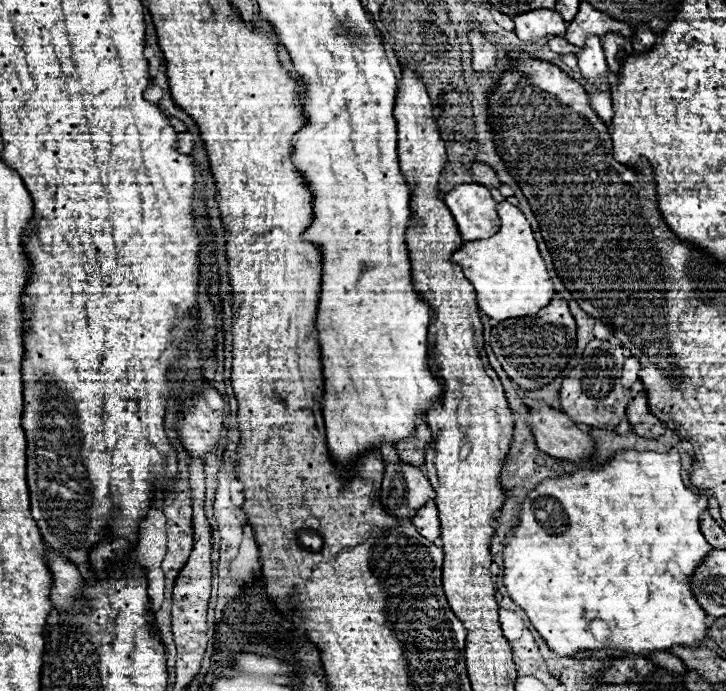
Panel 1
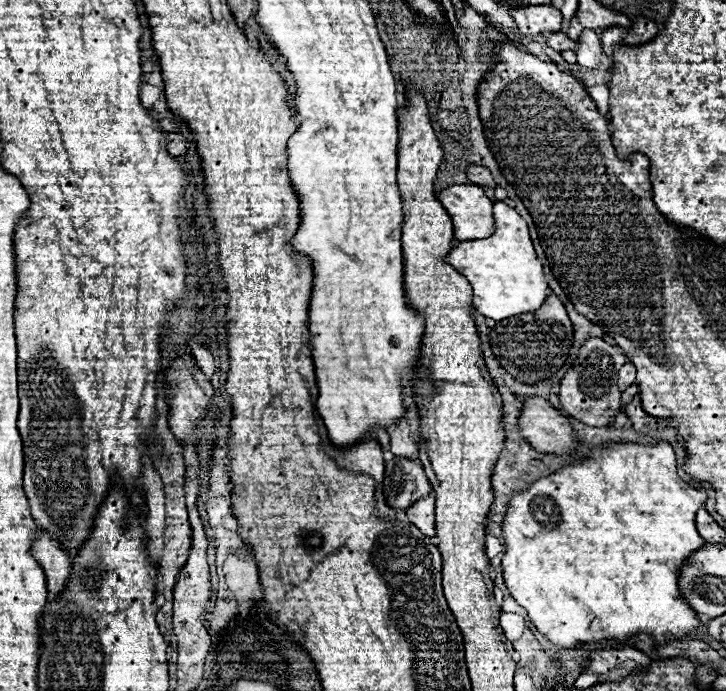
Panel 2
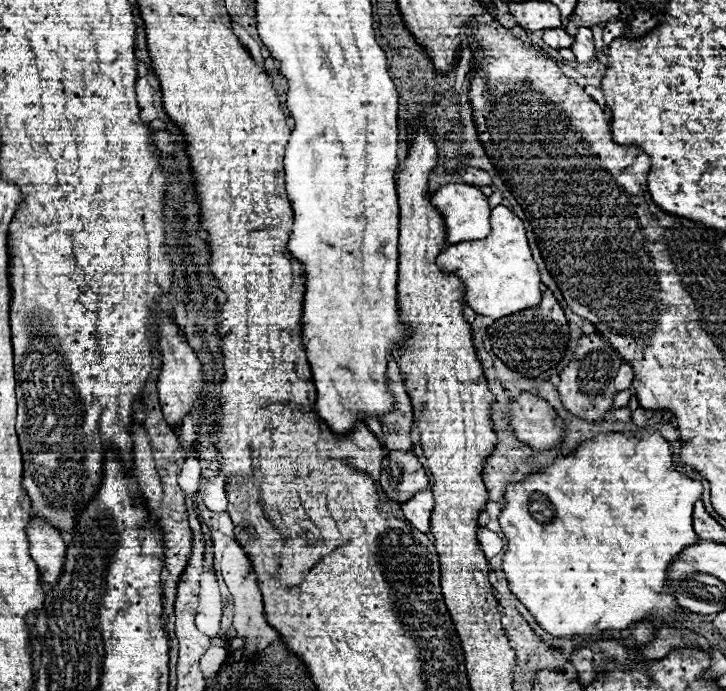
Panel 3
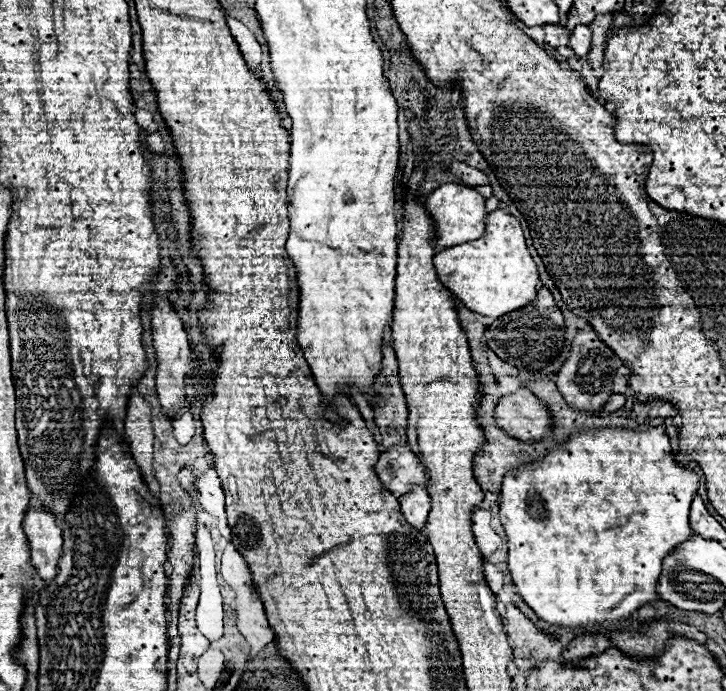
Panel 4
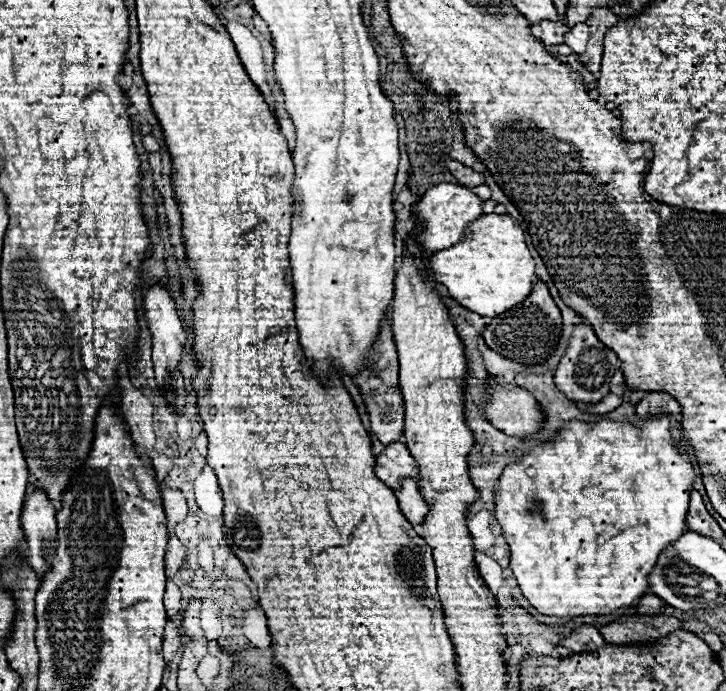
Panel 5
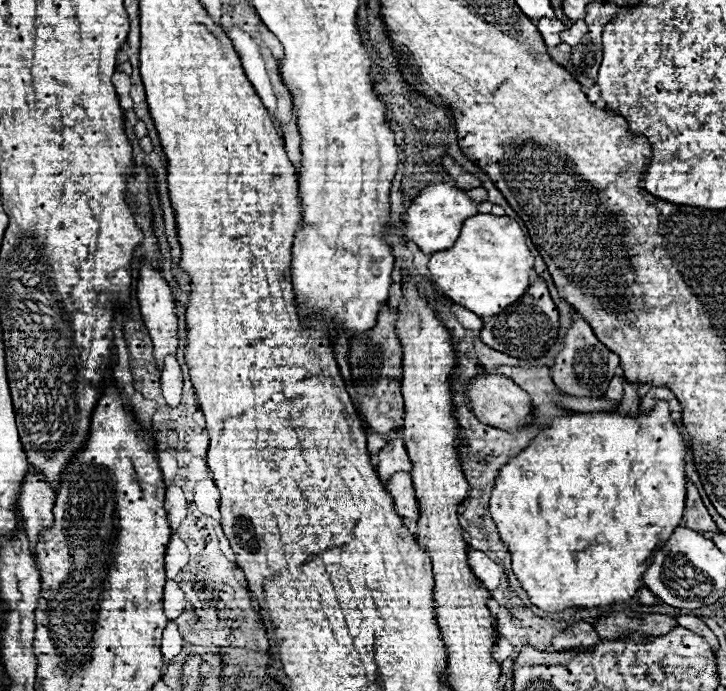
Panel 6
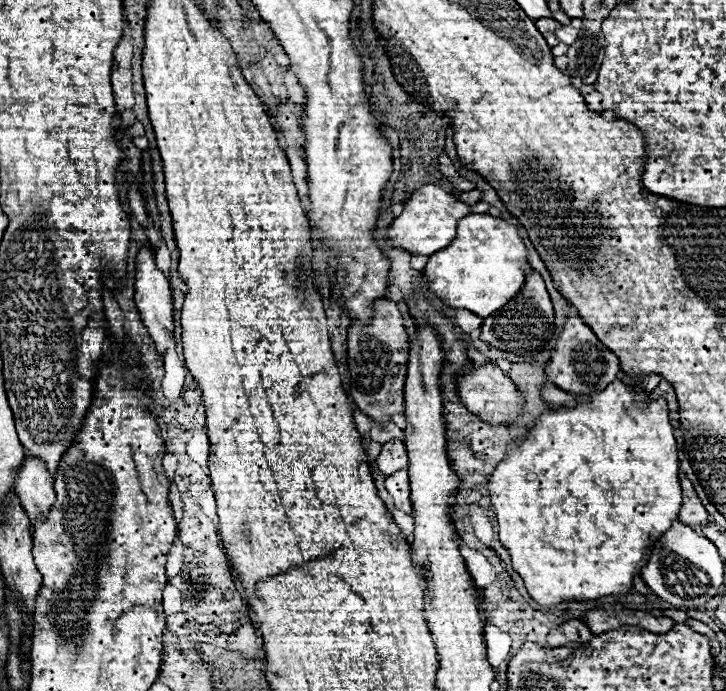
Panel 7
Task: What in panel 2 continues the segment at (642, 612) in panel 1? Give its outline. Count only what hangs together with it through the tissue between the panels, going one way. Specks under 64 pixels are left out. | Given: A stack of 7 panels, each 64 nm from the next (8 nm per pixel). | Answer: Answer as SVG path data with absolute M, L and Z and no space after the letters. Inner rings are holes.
M658 442L654 446L640 446L640 444L610 444L606 448L594 448L592 454L584 460L578 460L564 470L542 478L532 484L526 492L514 494L510 500L510 508L504 518L504 542L506 542L506 552L502 556L502 568L504 568L504 582L514 600L526 608L530 622L558 648L572 650L578 644L604 644L606 640L616 640L618 642L632 642L624 638L634 638L638 634L650 634L654 646L666 644L672 636L674 638L684 638L684 636L694 636L696 628L700 626L698 612L682 598L680 584L678 584L678 574L682 566L686 564L688 556L692 552L698 552L704 548L704 538L696 530L696 512L698 508L706 502L708 494L704 490L690 488L684 480L678 478L678 468L676 468L676 452L668 442Z

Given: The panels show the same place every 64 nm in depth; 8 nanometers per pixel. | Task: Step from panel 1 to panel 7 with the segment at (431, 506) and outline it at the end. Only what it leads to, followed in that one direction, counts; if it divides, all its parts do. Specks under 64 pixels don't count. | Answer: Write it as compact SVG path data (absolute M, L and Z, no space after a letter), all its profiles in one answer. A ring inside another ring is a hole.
M400 470L396 474L386 476L384 488L388 494L394 498L394 508L402 510L404 514L414 514L412 512L412 502L410 502L410 482L408 482L408 472Z

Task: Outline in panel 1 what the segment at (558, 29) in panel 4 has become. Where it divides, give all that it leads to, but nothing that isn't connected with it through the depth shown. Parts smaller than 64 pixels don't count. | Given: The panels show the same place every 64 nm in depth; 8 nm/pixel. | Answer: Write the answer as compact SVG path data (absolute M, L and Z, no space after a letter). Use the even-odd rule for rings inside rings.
M558 36L548 38L548 46L550 46L552 52L560 52L560 54L576 54L576 52L580 52L580 48L568 44L566 38L558 38Z

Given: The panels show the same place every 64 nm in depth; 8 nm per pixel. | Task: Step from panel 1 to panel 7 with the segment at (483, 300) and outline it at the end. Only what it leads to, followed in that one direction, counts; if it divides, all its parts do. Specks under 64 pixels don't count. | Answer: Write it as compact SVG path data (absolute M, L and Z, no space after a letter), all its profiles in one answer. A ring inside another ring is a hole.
M472 214L458 222L458 234L452 244L430 256L424 278L430 290L450 308L466 308L480 318L488 318L520 292L526 266L530 266L528 250L514 224L490 214Z

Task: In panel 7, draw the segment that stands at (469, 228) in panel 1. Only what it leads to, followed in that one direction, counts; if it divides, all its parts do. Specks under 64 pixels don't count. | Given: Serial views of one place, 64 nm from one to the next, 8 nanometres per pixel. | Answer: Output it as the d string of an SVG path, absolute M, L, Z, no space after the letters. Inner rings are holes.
M426 184L412 194L412 198L404 204L402 214L388 226L390 244L396 248L404 248L412 254L430 256L452 244L452 238L456 236L458 220L462 220L468 214L470 214L470 206L458 200L456 194L436 184Z

